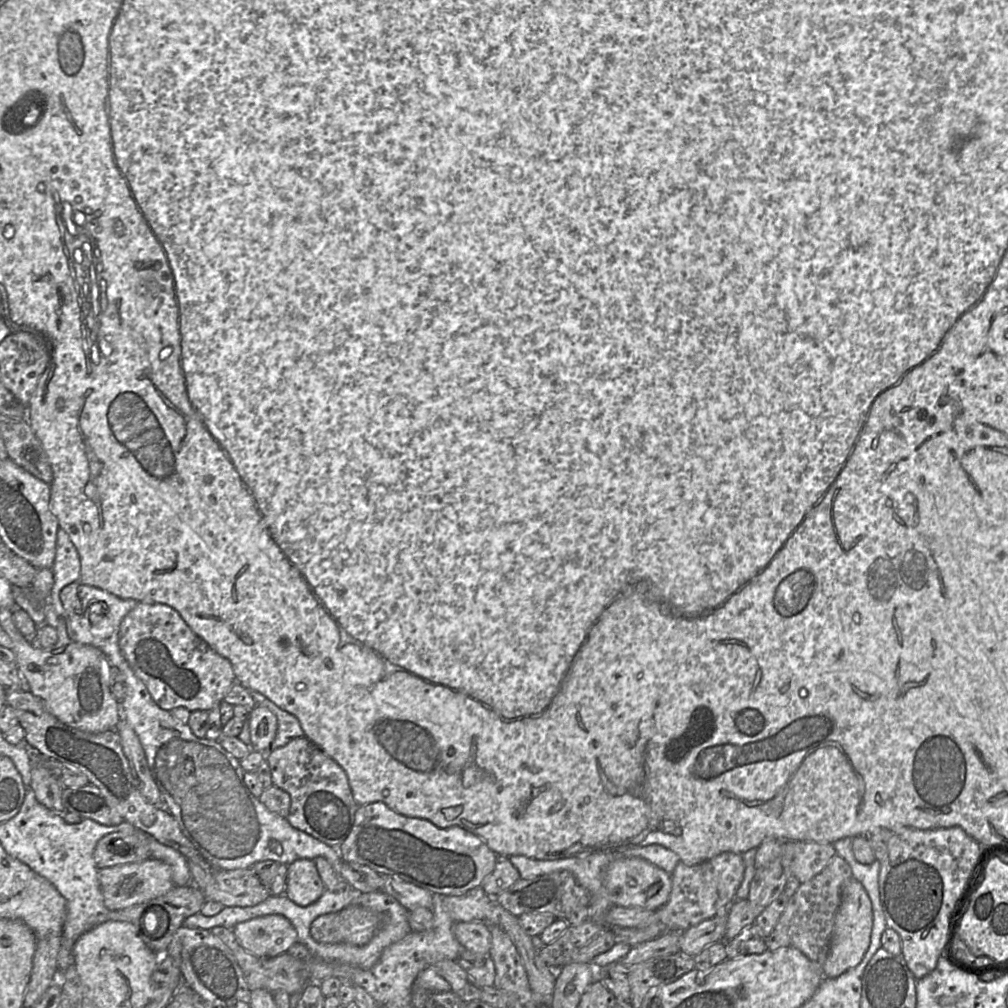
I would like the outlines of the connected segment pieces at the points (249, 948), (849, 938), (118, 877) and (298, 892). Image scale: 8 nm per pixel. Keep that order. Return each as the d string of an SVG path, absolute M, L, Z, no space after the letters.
M267 915L240 922L232 931L243 949L258 958L280 956L297 943L296 929L281 915Z
M851 878L842 890L841 903L835 916L829 953L822 968L824 978L836 978L862 961L870 945L872 927L871 900L864 886L855 878Z
M152 858L138 863L100 869L98 870L98 880L104 905L109 911L155 900L174 887L171 867L161 860Z
M300 859L288 866L285 896L301 907L315 903L326 891L313 860Z

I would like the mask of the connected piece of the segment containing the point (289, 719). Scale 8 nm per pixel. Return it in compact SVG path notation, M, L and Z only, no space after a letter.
M250 691L250 693L255 701L255 705L263 705L264 707L268 708L277 718L278 728L276 736L272 741L269 750L266 751L265 754L267 754L270 750L285 746L294 738L304 736L304 731L295 716L277 706L262 694L256 691Z

